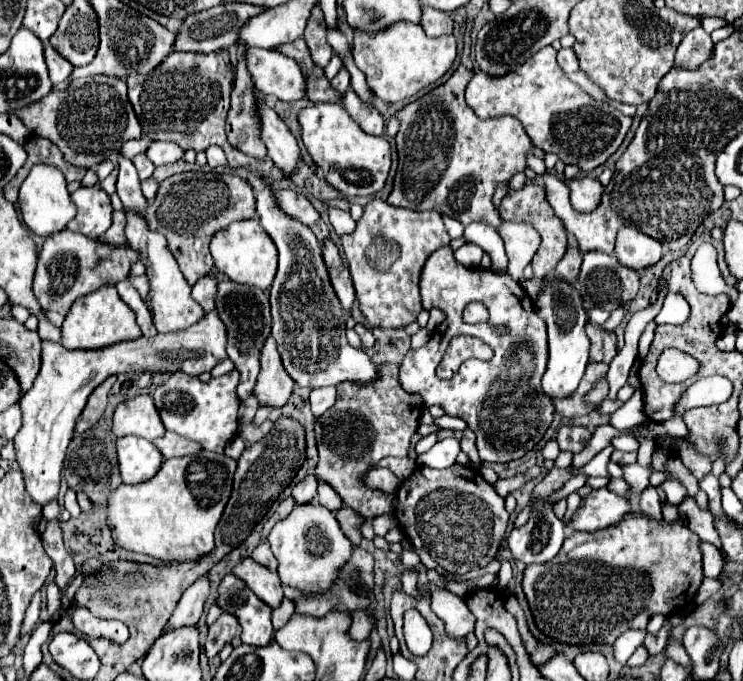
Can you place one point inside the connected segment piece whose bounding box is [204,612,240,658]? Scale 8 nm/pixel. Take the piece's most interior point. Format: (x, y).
(225, 628)

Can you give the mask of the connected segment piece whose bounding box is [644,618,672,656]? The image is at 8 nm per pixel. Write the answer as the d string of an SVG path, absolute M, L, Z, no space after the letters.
M666 618L664 626L660 628L660 632L658 632L658 634L648 634L648 636L646 636L644 646L648 648L650 656L654 656L654 654L658 654L658 652L662 652L662 650L664 650L666 642L668 642L668 636L670 636L670 628L672 628L672 626L670 626L670 620Z

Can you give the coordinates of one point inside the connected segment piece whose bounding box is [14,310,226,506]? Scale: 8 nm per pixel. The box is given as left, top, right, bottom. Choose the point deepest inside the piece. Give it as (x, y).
(49, 409)

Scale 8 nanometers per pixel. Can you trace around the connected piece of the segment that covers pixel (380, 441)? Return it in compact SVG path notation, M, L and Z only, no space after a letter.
M380 364L380 378L376 378L376 382L372 382L372 386L356 386L356 382L342 382L338 386L338 396L336 396L336 404L326 410L322 416L316 418L314 424L314 434L316 434L316 442L318 442L318 464L316 464L316 476L318 480L324 480L326 484L330 484L336 494L344 500L346 506L350 506L352 510L356 510L358 514L366 516L366 518L376 518L382 514L392 514L394 512L394 502L396 496L394 494L386 494L382 490L370 490L368 486L364 486L362 476L366 476L366 472L376 466L382 458L386 456L406 456L408 446L412 436L416 434L418 428L418 420L422 416L422 398L408 394L400 380L398 380L398 372L400 372L400 364Z

